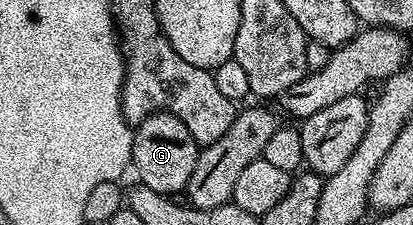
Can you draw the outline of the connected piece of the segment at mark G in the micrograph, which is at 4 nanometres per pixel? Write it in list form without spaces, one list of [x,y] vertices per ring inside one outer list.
[[[154,113],[134,126],[131,139],[131,165],[142,185],[158,193],[179,195],[186,190],[189,175],[197,167],[201,146],[189,135],[189,127],[172,113]]]

